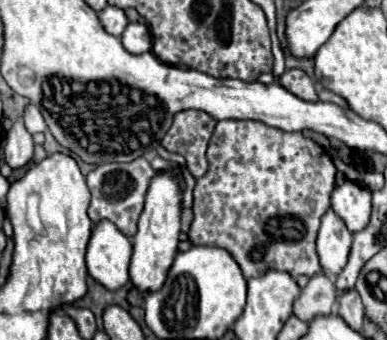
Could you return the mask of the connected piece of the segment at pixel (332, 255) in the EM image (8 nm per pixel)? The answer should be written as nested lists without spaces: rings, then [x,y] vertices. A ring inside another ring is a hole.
[[[329,209],[321,219],[321,229],[317,235],[317,255],[323,271],[329,271],[331,275],[339,275],[343,271],[349,259],[351,241],[353,235],[343,225],[343,219]]]

